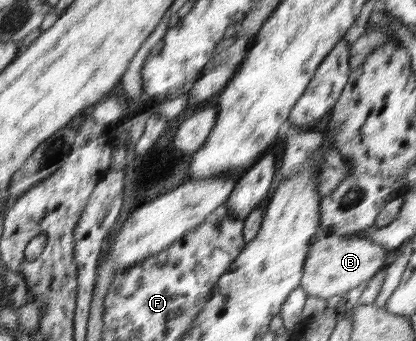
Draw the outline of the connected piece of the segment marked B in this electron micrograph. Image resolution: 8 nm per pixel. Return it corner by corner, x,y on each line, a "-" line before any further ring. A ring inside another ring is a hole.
319,227
311,240
313,244
307,254
300,282
300,288
303,288
308,296
312,295
326,300
347,293
359,287
361,282
369,282
377,272
386,267
385,260
389,251
371,239
337,236

